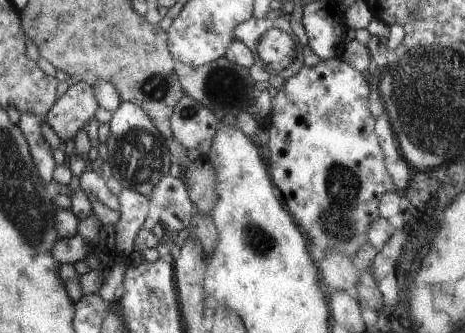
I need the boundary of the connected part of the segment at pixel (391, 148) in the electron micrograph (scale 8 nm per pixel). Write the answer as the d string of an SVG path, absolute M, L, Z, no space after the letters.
M385 111L375 118L374 133L380 139L387 170L395 184L396 191L399 193L399 189L404 189L408 179L410 179L410 169L408 169L408 165L404 161L399 139L396 139L391 121L388 121L388 114Z

